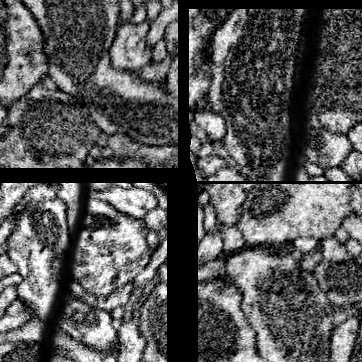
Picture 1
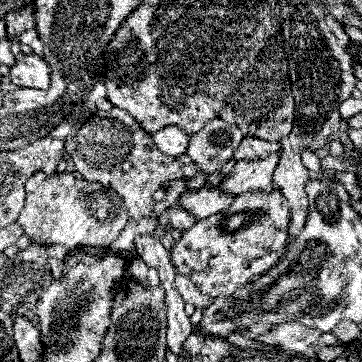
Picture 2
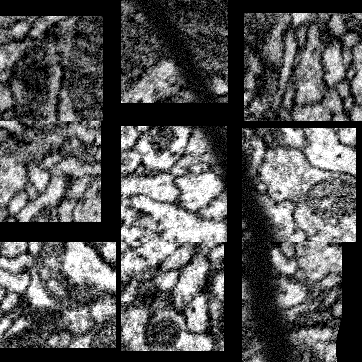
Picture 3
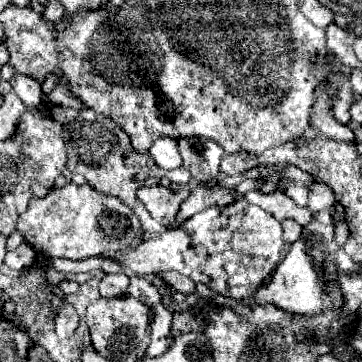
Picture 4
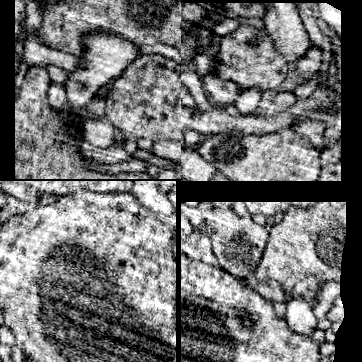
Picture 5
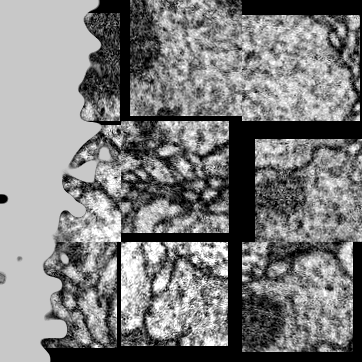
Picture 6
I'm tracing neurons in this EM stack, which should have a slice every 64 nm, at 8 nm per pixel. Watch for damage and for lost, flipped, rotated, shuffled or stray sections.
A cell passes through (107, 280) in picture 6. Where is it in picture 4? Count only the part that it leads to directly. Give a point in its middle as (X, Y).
(146, 291)

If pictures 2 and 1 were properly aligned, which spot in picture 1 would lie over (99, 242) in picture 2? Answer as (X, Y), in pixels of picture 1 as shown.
(261, 242)

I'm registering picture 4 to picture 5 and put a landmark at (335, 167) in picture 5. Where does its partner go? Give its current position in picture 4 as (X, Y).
(4, 229)

